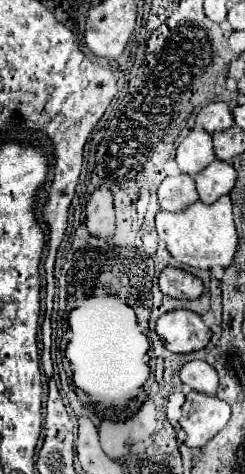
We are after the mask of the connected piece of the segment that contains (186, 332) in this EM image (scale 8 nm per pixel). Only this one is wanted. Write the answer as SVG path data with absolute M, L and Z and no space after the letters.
M168 311L156 323L156 333L164 347L174 353L192 353L204 349L212 337L200 315L192 311Z

